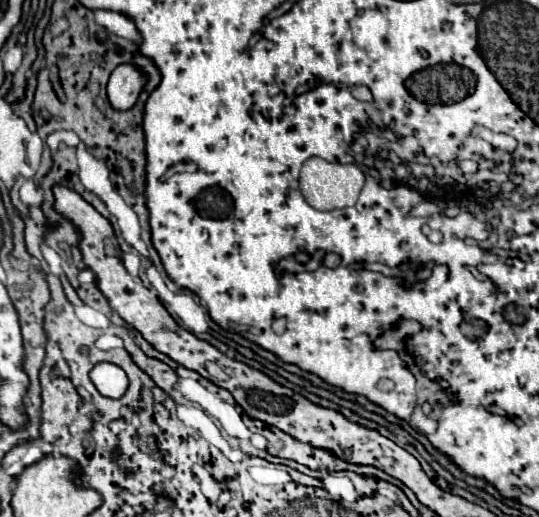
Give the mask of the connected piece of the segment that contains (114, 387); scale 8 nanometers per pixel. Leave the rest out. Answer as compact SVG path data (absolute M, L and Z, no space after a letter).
M96 364L96 390L106 398L122 398L128 388L128 376L116 364Z

